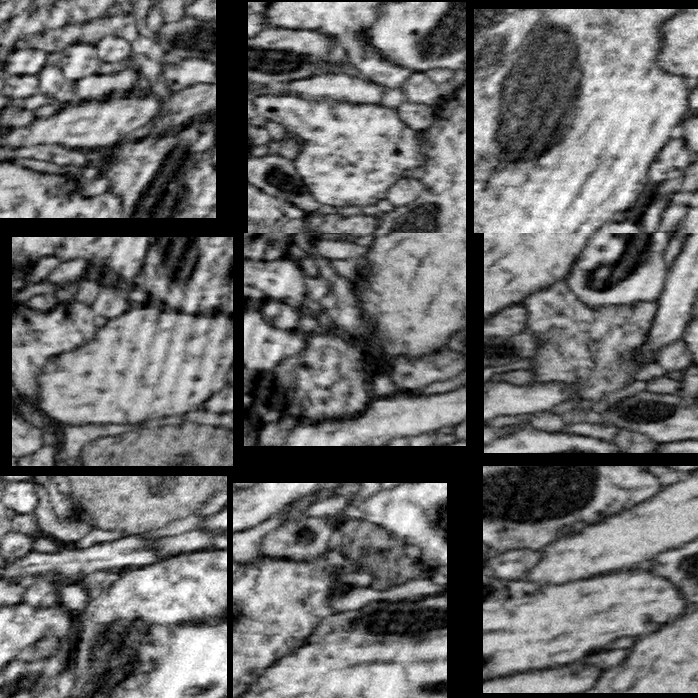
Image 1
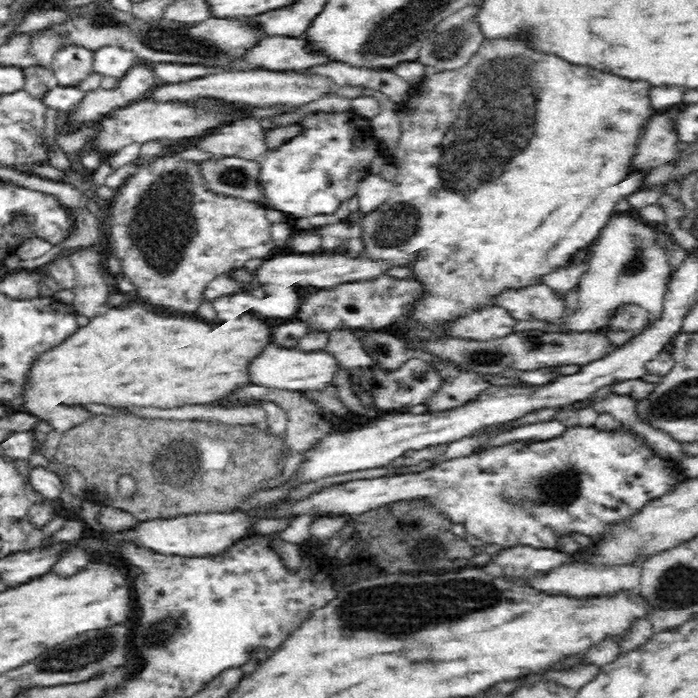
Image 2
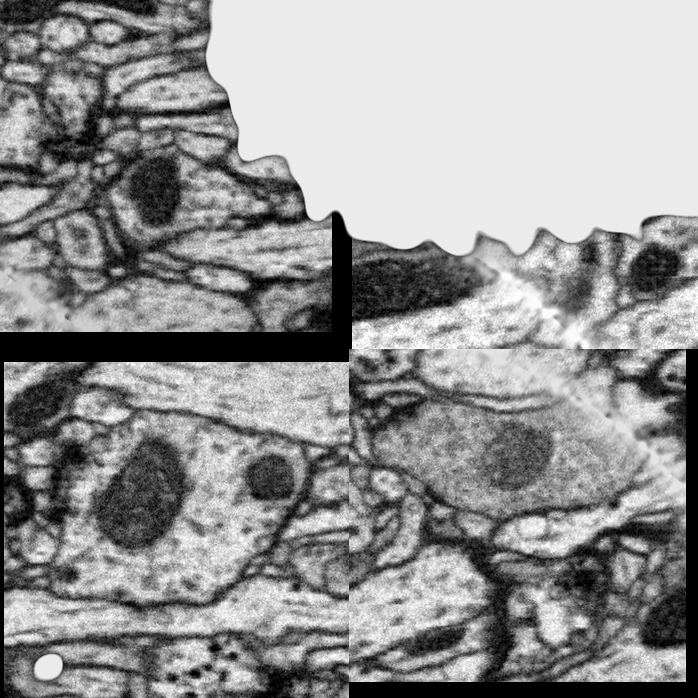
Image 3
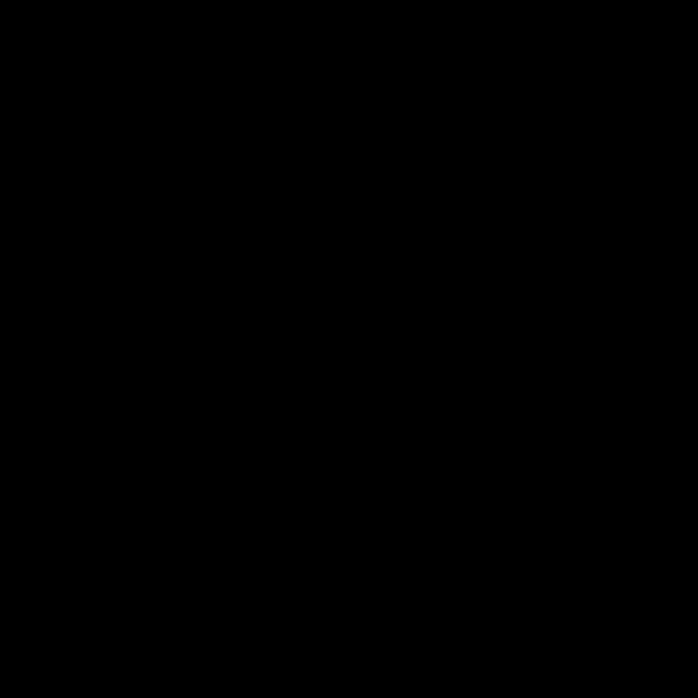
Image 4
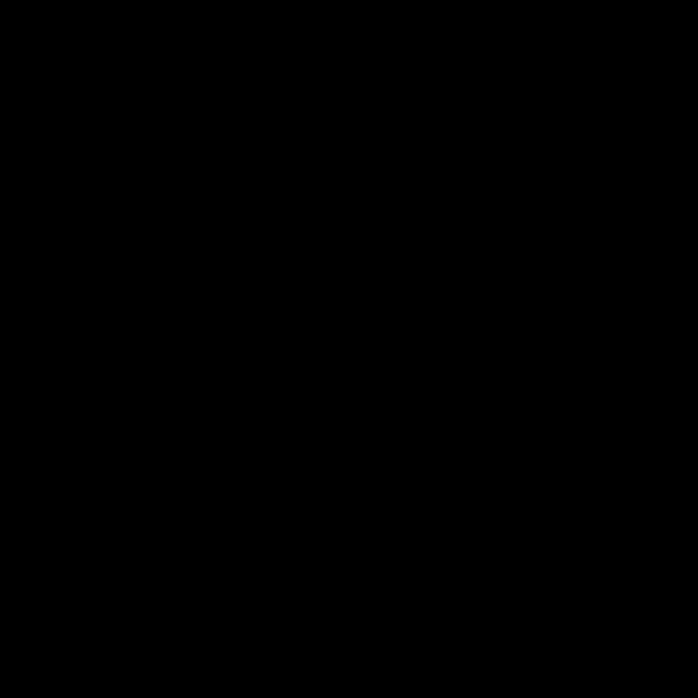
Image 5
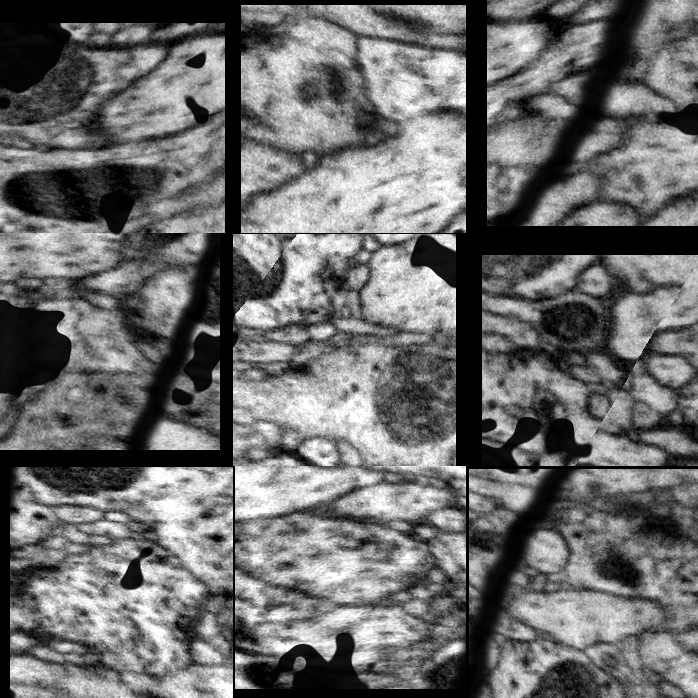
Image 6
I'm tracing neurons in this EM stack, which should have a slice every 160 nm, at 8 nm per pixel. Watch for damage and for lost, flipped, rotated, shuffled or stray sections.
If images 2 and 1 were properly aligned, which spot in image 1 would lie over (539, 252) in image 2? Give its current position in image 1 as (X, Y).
(543, 247)

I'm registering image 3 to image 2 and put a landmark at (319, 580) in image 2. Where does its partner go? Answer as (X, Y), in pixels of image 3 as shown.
(649, 575)

